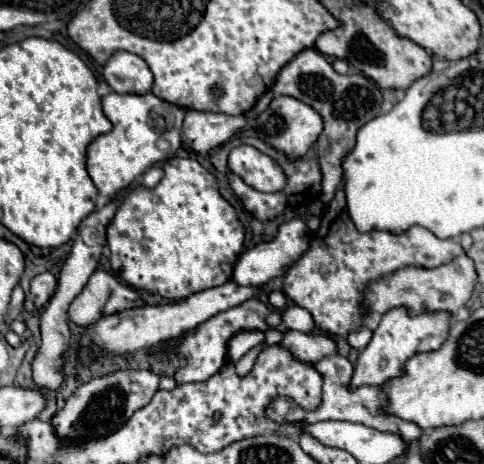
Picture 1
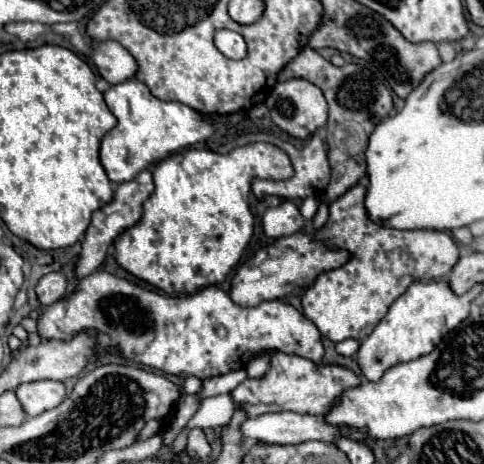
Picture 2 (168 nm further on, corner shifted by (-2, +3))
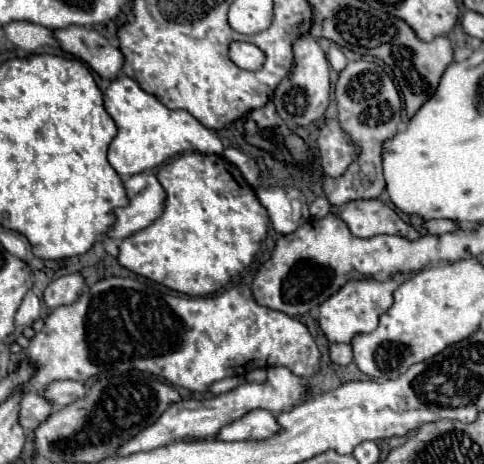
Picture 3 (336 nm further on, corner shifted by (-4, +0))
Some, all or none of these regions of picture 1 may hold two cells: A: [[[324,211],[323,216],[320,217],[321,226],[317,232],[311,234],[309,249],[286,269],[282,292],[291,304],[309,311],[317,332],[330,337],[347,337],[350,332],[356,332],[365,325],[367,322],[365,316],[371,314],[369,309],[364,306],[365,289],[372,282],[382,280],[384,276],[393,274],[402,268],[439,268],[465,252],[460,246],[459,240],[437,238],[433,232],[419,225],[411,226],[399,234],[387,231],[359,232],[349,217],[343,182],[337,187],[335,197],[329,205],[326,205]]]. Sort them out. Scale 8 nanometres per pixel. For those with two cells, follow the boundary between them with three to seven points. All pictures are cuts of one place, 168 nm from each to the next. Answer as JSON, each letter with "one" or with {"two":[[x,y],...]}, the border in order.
{"A":"one"}

